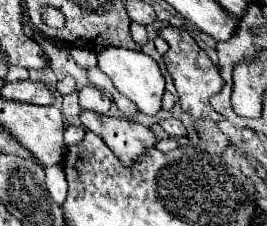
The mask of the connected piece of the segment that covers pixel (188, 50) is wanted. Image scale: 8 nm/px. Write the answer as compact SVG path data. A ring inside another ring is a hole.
M164 27L160 31L160 37L166 39L166 43L170 45L170 49L164 55L164 63L166 63L166 71L172 75L182 109L186 113L190 113L196 119L208 119L208 121L222 121L224 117L220 113L216 113L208 99L212 95L216 95L222 87L224 87L224 79L220 77L218 67L208 59L208 55L198 47L198 43L184 31L184 29L176 29L176 27Z

